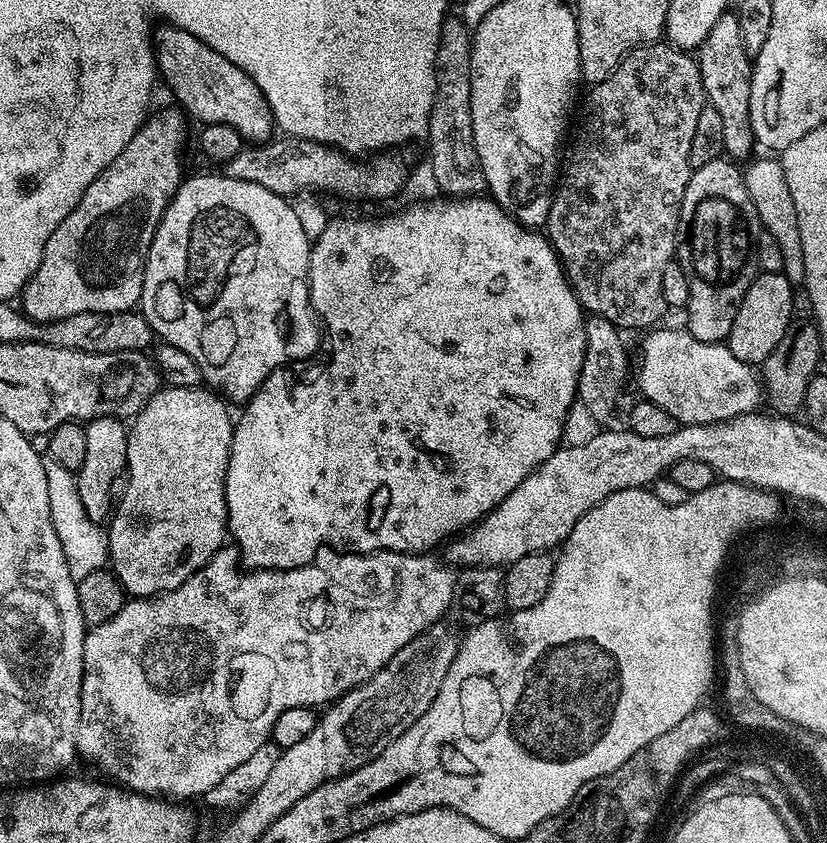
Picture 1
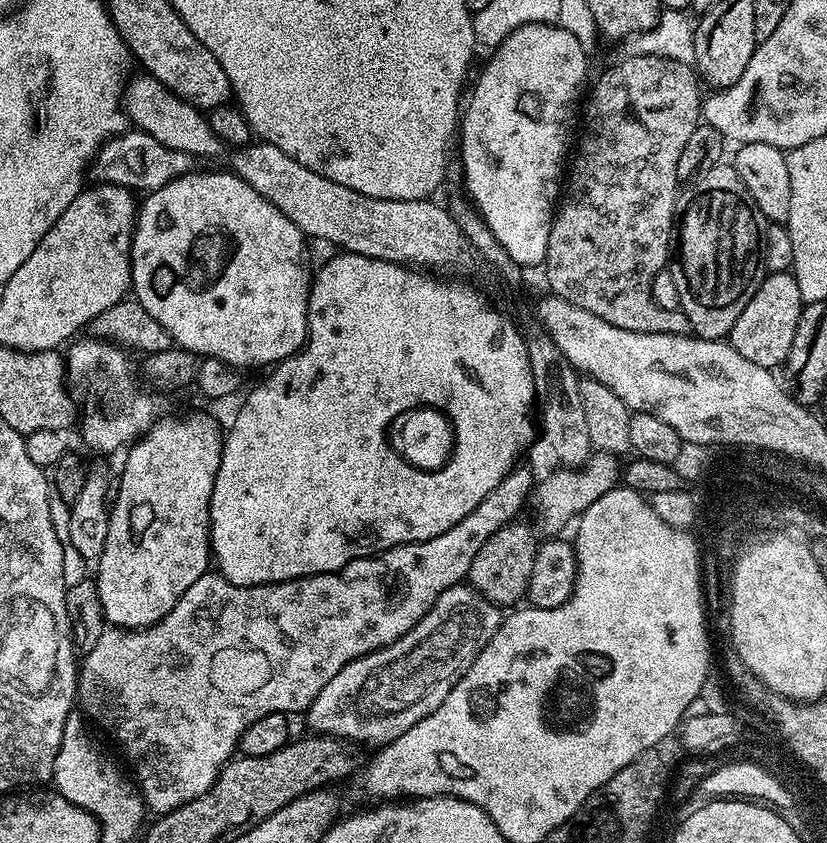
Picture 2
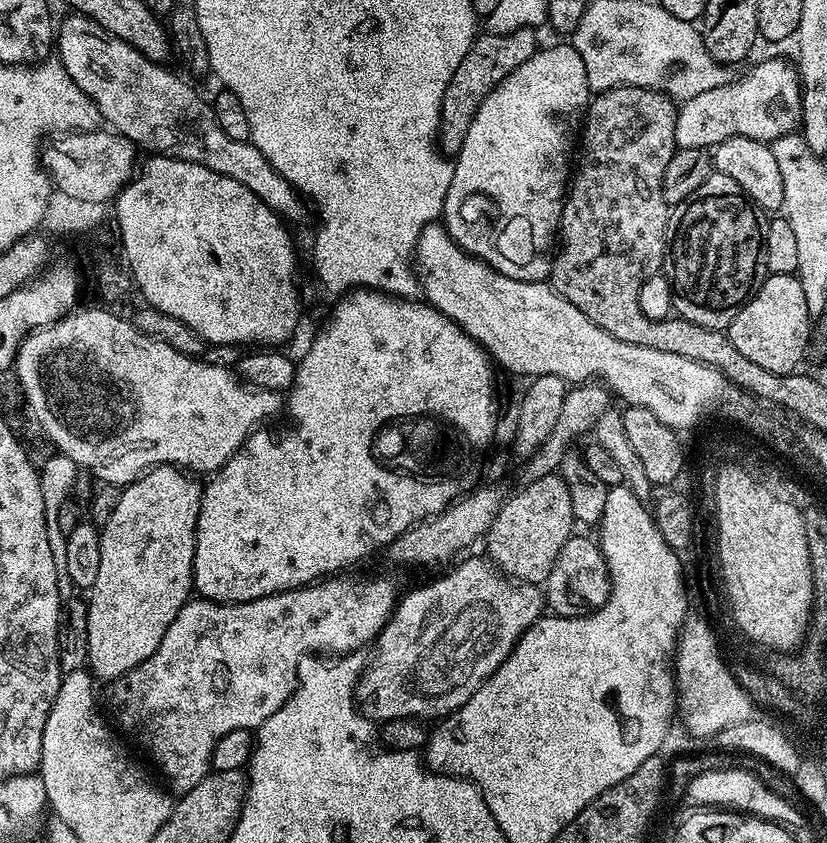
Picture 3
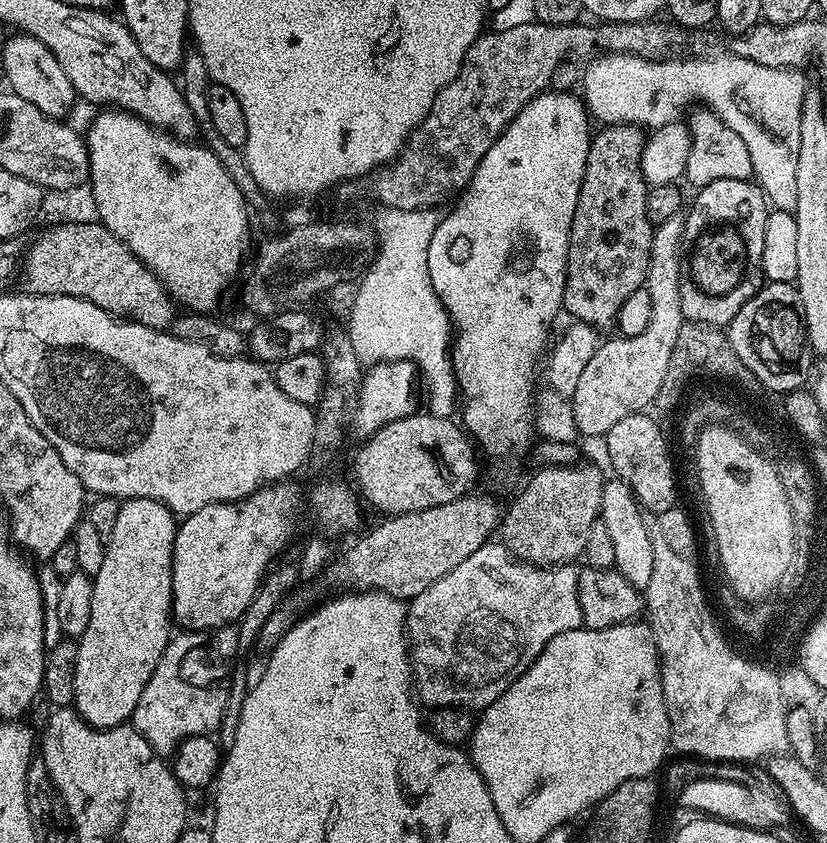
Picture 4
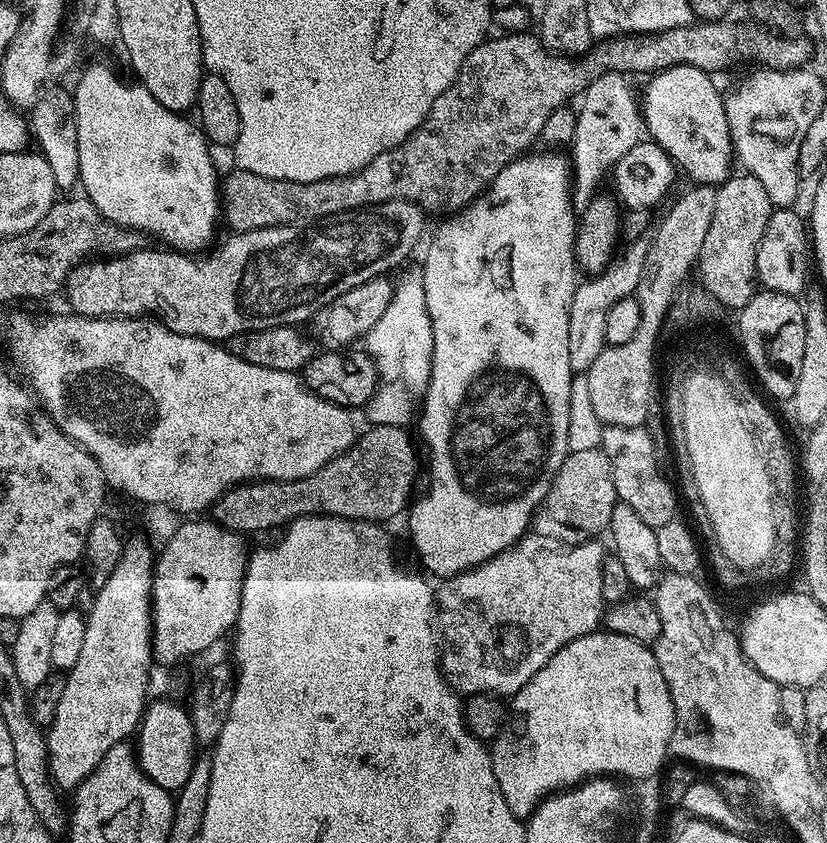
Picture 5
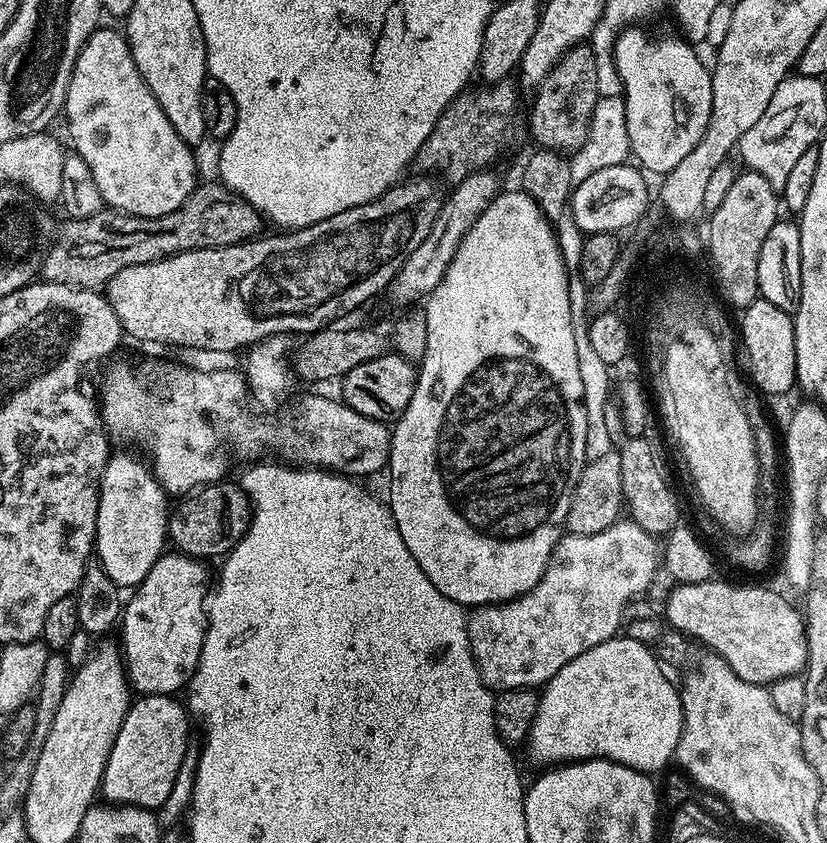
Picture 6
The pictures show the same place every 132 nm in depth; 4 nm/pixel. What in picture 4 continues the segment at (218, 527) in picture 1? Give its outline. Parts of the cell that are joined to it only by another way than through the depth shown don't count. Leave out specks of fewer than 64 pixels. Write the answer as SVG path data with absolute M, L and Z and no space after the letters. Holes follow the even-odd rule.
M150 498L123 501L114 521L114 530L107 536L104 557L96 568L90 623L78 637L78 658L74 666L72 704L77 716L90 728L113 728L131 721L134 706L158 666L158 658L166 650L174 628L172 618L172 551L178 527L177 517L166 505Z

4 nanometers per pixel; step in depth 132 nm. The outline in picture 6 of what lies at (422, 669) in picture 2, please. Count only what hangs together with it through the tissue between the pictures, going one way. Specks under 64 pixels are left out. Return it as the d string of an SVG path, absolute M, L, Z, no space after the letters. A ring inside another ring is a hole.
M621 518L598 534L565 534L556 543L552 558L542 578L526 594L507 604L485 604L471 613L468 637L480 671L480 679L493 690L505 688L539 689L547 684L566 662L586 654L590 646L613 639L621 631L624 608L645 595L661 567L662 552L657 537L651 536L631 519Z

